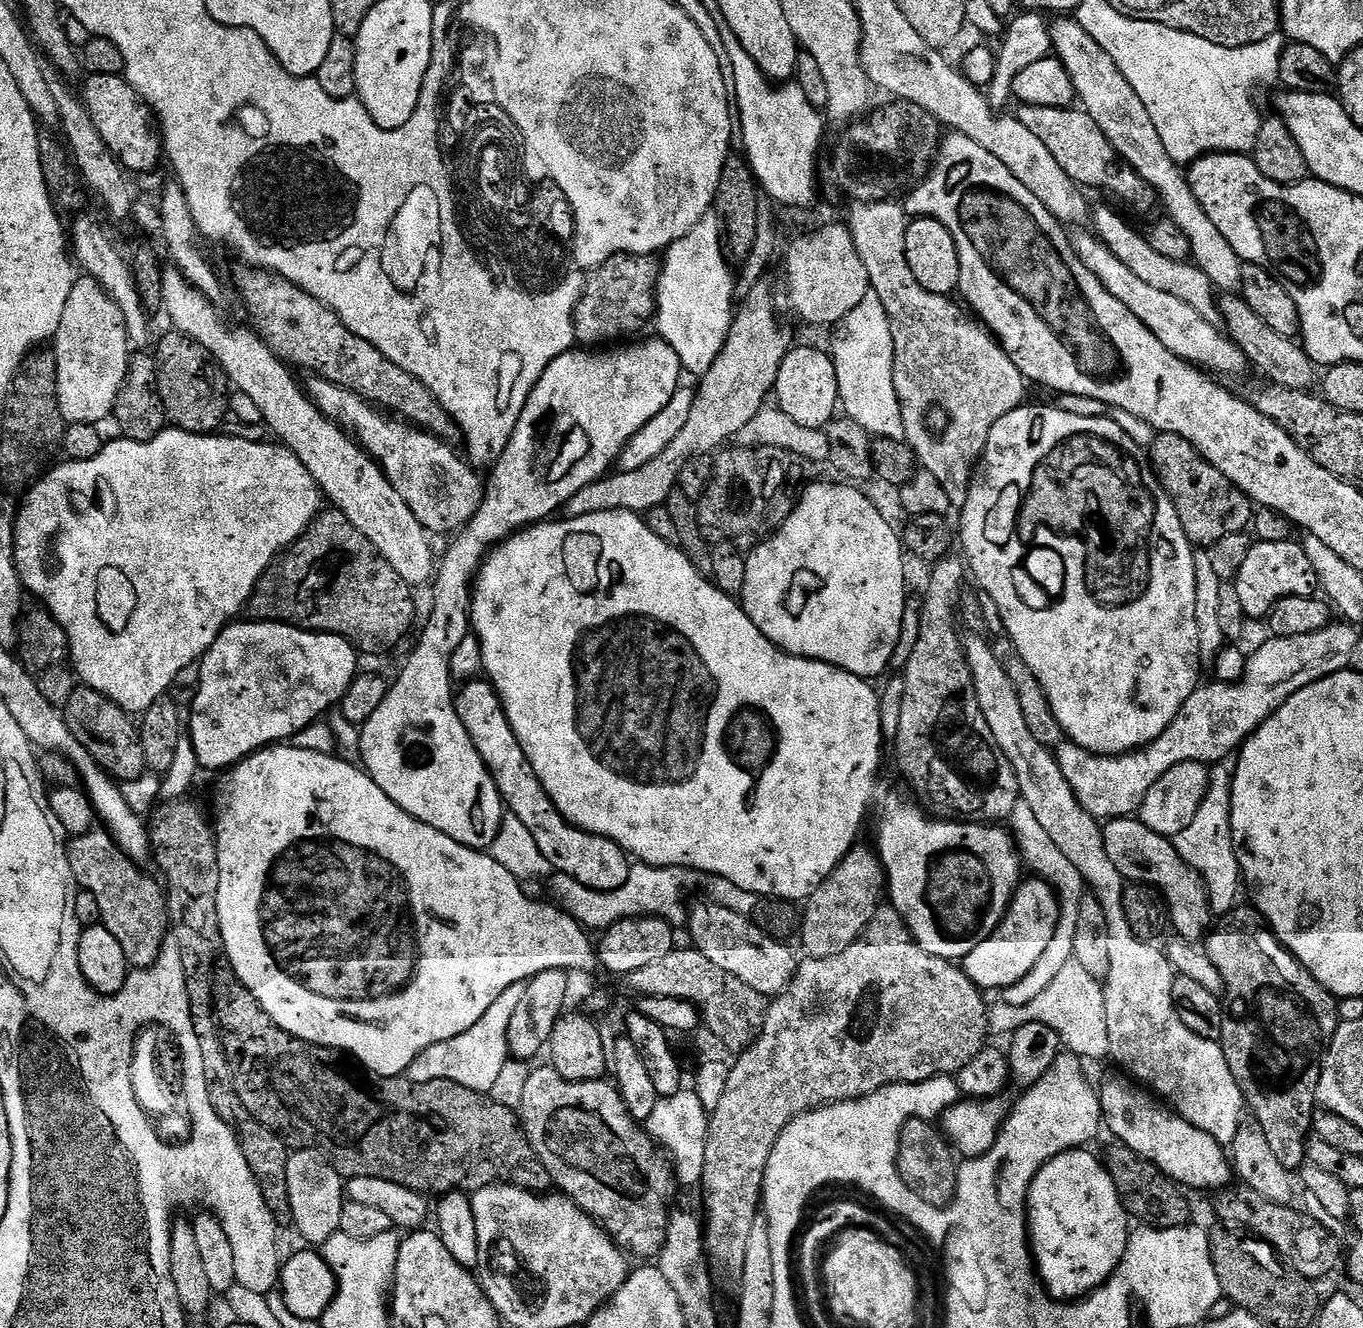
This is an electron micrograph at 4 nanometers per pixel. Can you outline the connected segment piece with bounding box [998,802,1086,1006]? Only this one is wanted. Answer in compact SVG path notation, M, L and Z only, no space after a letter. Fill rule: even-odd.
M1022 802L1016 804L1010 817L1011 824L1010 835L1016 845L1023 867L1027 871L1029 868L1032 871L1029 873L1033 877L1045 880L1060 901L1058 926L1054 930L1054 936L1050 938L1050 943L1046 945L1042 958L1038 958L1034 970L1030 970L1030 974L1026 974L1026 978L1014 982L1014 986L1001 988L998 992L998 999L1006 1002L1006 1006L1026 1006L1026 1002L1038 998L1038 994L1042 994L1042 990L1046 990L1046 986L1050 986L1050 982L1054 982L1055 976L1066 966L1066 962L1073 960L1078 906L1081 896L1085 895L1086 885L1078 866L1074 866L1074 862L1067 860L1066 854L1062 854L1062 850L1058 850L1058 845L1050 839L1050 834L1046 834L1046 830L1038 822L1038 817L1034 815L1034 810L1030 810L1030 806L1026 806Z

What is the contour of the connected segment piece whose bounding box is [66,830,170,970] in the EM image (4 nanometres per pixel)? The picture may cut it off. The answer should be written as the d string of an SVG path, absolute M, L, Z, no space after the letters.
M93 830L69 839L66 851L73 881L83 891L94 894L100 923L118 938L129 969L149 968L158 958L170 932L165 889L157 881L156 885L141 865L129 860L106 830Z

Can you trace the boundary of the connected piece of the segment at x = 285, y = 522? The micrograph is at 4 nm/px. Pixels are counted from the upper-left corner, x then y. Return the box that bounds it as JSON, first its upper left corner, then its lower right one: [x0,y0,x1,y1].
[14,426,322,714]

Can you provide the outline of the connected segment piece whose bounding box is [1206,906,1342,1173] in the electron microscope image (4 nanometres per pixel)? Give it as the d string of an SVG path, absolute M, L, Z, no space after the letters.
M1247 907L1230 909L1215 921L1206 936L1208 957L1224 983L1222 996L1226 1001L1226 1015L1218 1043L1224 1050L1230 1074L1234 1074L1234 1082L1238 1082L1242 1090L1247 1111L1256 1112L1255 1123L1260 1125L1262 1134L1266 1134L1270 1150L1286 1170L1295 1173L1308 1159L1308 1141L1313 1135L1312 1118L1318 1108L1316 1091L1324 1069L1324 1054L1342 1023L1340 1000L1325 990L1272 935L1255 907Z

